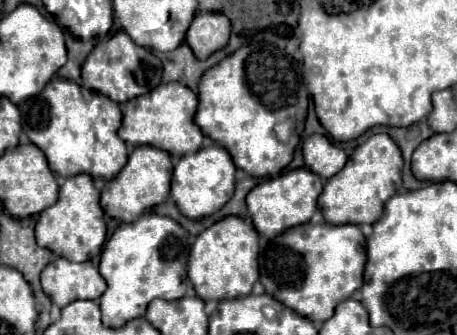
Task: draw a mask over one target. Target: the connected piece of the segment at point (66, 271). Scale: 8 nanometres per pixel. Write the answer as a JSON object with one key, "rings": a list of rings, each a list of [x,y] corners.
{"rings":[[[56,257],[42,271],[42,289],[58,307],[76,299],[98,299],[106,291],[106,281],[90,263],[72,263]]]}

